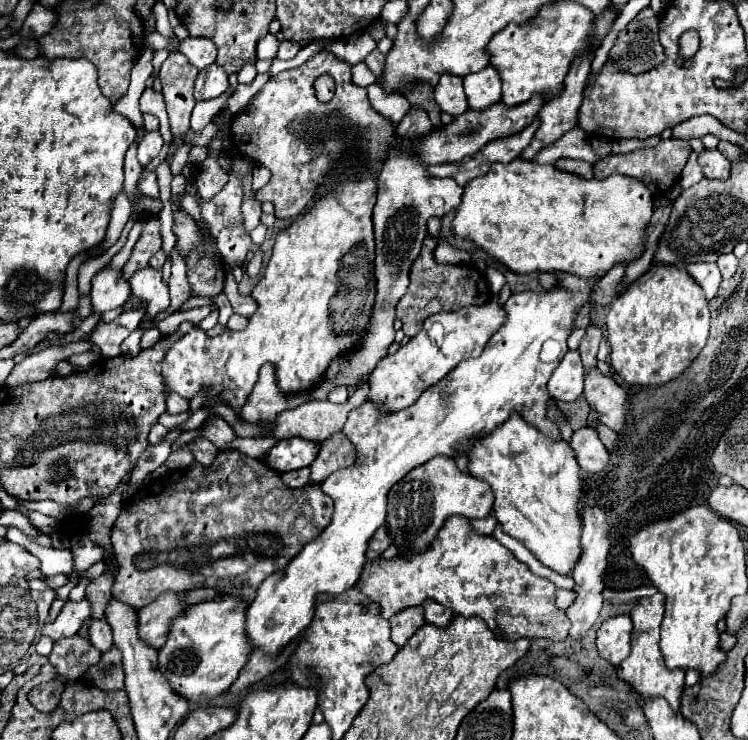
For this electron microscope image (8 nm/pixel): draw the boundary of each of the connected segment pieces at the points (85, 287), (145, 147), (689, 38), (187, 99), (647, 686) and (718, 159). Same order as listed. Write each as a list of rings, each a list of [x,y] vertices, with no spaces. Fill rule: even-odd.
[[[137,215],[131,216],[121,233],[121,237],[115,245],[107,249],[101,257],[95,257],[95,259],[89,259],[89,261],[83,261],[83,263],[81,263],[81,267],[79,267],[79,293],[87,295],[87,293],[91,291],[91,279],[93,279],[93,275],[95,275],[101,267],[105,267],[105,263],[111,261],[111,257],[123,248],[127,241],[129,232],[137,219]]]
[[[153,131],[153,133],[147,133],[143,137],[143,141],[139,143],[139,151],[137,151],[137,157],[139,157],[139,163],[141,165],[147,165],[153,157],[159,155],[163,147],[163,137],[159,131]]]
[[[695,30],[685,32],[680,40],[680,54],[685,59],[690,59],[699,49],[699,35]]]
[[[171,53],[167,57],[167,61],[161,65],[159,79],[163,83],[163,97],[165,97],[167,115],[169,115],[171,133],[173,133],[169,157],[183,143],[181,135],[189,131],[191,111],[195,107],[193,83],[195,83],[197,73],[199,73],[199,69],[193,67],[181,53]]]
[[[655,593],[653,597],[643,597],[635,603],[631,609],[631,619],[633,619],[633,633],[631,633],[631,653],[629,657],[619,665],[617,675],[619,679],[631,683],[641,695],[655,695],[667,699],[673,711],[679,709],[681,705],[681,693],[683,693],[683,679],[685,671],[681,669],[669,669],[663,661],[663,655],[659,651],[659,625],[663,619],[663,603],[665,595]]]
[[[707,149],[699,153],[699,165],[707,179],[727,179],[731,161],[719,153],[719,149]]]

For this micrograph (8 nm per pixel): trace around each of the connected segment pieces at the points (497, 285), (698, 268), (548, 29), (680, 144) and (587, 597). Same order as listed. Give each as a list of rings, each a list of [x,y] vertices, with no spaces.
[[[487,265],[487,269],[485,269],[485,277],[489,279],[489,285],[491,285],[493,295],[497,295],[497,293],[499,293],[499,289],[505,285],[505,275],[503,275],[499,269],[495,269],[495,267]]]
[[[693,263],[687,267],[687,273],[705,291],[707,299],[713,299],[717,295],[717,289],[721,283],[721,273],[715,263]]]
[[[561,1],[541,7],[541,15],[537,15],[537,19],[529,19],[529,23],[511,23],[495,33],[487,51],[489,63],[497,69],[503,83],[501,101],[513,107],[529,101],[535,93],[545,95],[547,101],[559,95],[571,61],[585,51],[593,39],[593,21],[595,15],[583,5],[575,1]]]
[[[667,139],[667,141],[661,141],[659,145],[655,147],[649,147],[649,149],[637,149],[637,151],[631,151],[631,153],[625,153],[625,155],[611,155],[611,157],[605,157],[603,161],[599,161],[597,165],[593,165],[593,171],[595,171],[595,177],[597,179],[605,179],[613,173],[621,173],[621,175],[629,175],[629,177],[635,177],[635,179],[641,179],[655,197],[663,197],[667,195],[673,185],[679,181],[679,175],[691,155],[691,145],[687,141],[681,141],[681,139]]]
[[[587,507],[585,515],[583,515],[581,555],[579,555],[579,561],[577,561],[577,565],[573,569],[573,579],[577,583],[577,587],[575,587],[577,599],[567,609],[567,617],[571,619],[571,631],[569,631],[571,639],[583,637],[595,625],[595,621],[599,617],[599,611],[601,611],[601,605],[603,605],[603,597],[601,597],[601,591],[603,591],[603,573],[605,573],[605,567],[607,567],[607,553],[609,553],[607,531],[609,531],[609,525],[607,525],[605,513],[601,509],[597,509],[597,507]]]

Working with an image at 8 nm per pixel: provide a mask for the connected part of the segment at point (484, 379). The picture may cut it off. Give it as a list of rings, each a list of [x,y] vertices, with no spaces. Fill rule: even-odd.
[[[559,273],[559,289],[553,291],[523,291],[509,297],[505,303],[507,319],[503,327],[489,339],[483,353],[475,359],[461,361],[445,379],[423,391],[419,401],[407,409],[401,409],[397,413],[381,413],[373,403],[363,403],[361,407],[353,409],[347,417],[347,423],[343,427],[343,433],[353,441],[357,449],[357,463],[349,469],[339,469],[333,475],[329,475],[321,489],[335,501],[335,513],[331,525],[311,543],[305,545],[305,549],[285,567],[285,571],[276,571],[259,587],[255,601],[247,609],[247,639],[253,645],[253,649],[263,651],[267,657],[277,657],[289,643],[293,643],[313,621],[315,603],[321,593],[343,593],[345,589],[351,589],[363,571],[363,565],[367,561],[365,551],[367,543],[373,537],[373,533],[385,523],[385,511],[387,511],[387,495],[391,487],[403,479],[411,469],[417,465],[423,465],[425,461],[433,459],[435,455],[447,455],[453,457],[455,451],[467,453],[469,447],[477,437],[489,435],[495,427],[499,427],[511,411],[517,411],[527,423],[535,425],[539,431],[543,431],[549,437],[557,437],[559,429],[553,421],[547,419],[547,403],[551,399],[547,391],[547,381],[555,367],[567,353],[567,337],[573,331],[573,319],[577,315],[579,305],[587,303],[591,289],[599,283],[599,277],[595,279],[581,279],[575,275],[563,275]]]

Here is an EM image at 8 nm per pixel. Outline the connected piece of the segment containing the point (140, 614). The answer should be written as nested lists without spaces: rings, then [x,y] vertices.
[[[163,593],[153,603],[141,607],[137,611],[137,629],[141,639],[145,639],[151,647],[161,649],[167,641],[167,627],[171,627],[175,615],[179,615],[185,605],[179,599],[179,593]]]

